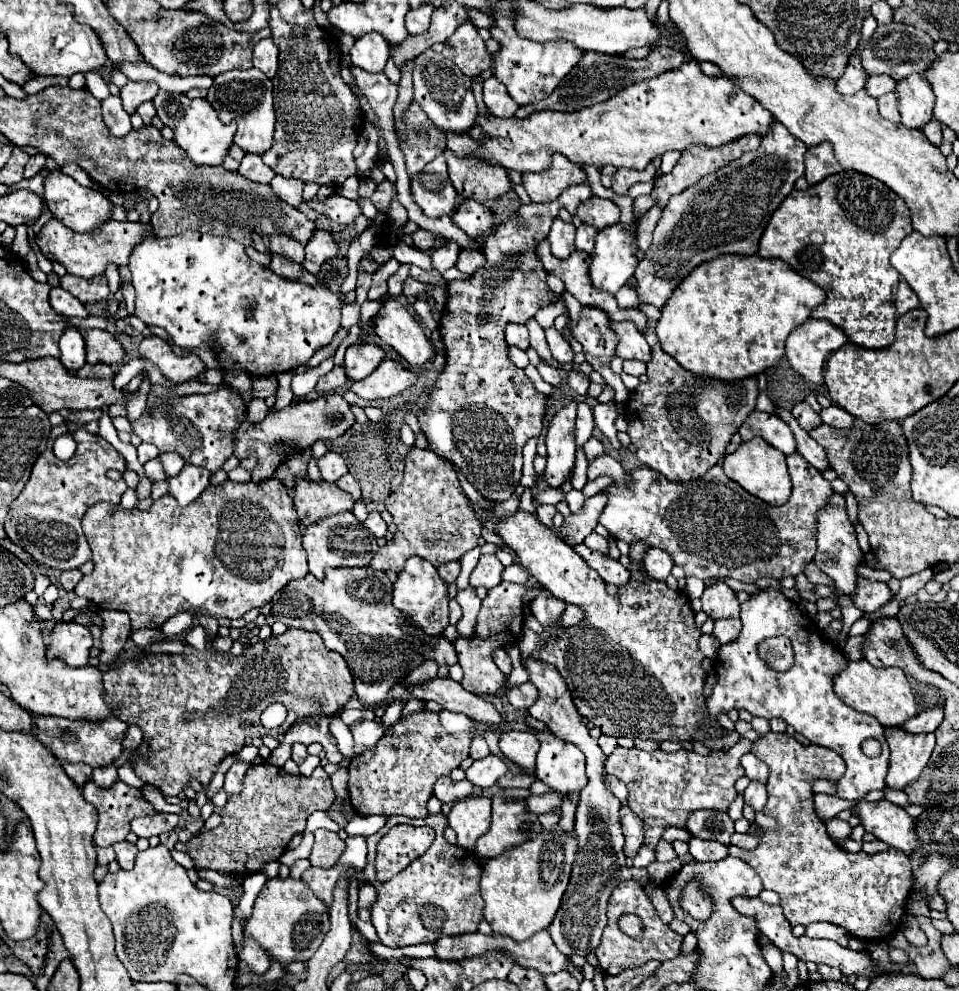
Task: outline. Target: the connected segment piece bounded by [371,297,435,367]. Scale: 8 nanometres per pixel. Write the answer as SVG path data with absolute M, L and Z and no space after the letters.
M393 297L381 303L379 313L371 319L371 327L379 339L391 345L411 367L423 367L435 355L419 321Z

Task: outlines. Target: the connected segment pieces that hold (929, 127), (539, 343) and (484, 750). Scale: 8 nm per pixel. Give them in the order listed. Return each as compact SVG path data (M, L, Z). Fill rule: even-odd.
M931 119L925 127L923 127L923 133L927 135L927 139L933 143L933 145L941 145L943 143L943 137L941 137L941 123L939 121L935 121L935 119Z
M531 319L531 321L527 323L527 329L529 329L529 343L531 343L531 347L533 347L535 351L539 351L539 359L541 359L543 363L549 363L549 365L553 365L555 369L559 369L561 365L553 359L553 355L551 355L551 351L549 351L549 345L547 345L547 341L545 341L545 331L541 329L541 325L539 325L535 319Z
M475 735L473 741L471 741L471 753L469 753L469 757L471 757L471 759L483 759L483 757L487 757L487 755L491 755L487 743L483 741L481 735Z

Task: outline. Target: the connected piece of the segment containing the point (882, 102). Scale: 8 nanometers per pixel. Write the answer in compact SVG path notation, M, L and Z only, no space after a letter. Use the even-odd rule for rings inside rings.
M887 93L887 95L879 97L877 103L879 103L879 113L881 113L887 121L901 123L901 115L899 115L899 109L897 109L897 95L895 95L895 93Z

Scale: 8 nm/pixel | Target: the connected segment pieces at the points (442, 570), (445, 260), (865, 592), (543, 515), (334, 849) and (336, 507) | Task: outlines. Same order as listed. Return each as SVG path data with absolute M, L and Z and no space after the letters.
M449 561L449 563L441 565L437 571L439 571L439 575L443 577L443 581L447 581L447 585L451 585L451 583L457 579L461 567L459 567L459 561Z
M449 241L431 253L431 265L435 271L443 273L445 269L451 269L457 263L457 255L459 255L459 245L455 241Z
M859 577L859 585L855 587L855 593L853 593L851 601L857 609L861 609L865 613L873 613L873 611L881 609L891 597L893 595L891 595L891 591L885 583Z
M540 505L536 510L537 518L539 521L553 531L555 531L553 517L556 512L557 509L555 505Z
M317 829L315 831L315 845L311 851L311 865L321 867L321 869L331 869L337 859L343 855L345 843L339 839L337 833L327 831L327 829Z
M311 477L295 479L293 503L303 525L311 525L321 517L337 515L353 509L353 499L349 493L343 493L335 483L313 481Z

